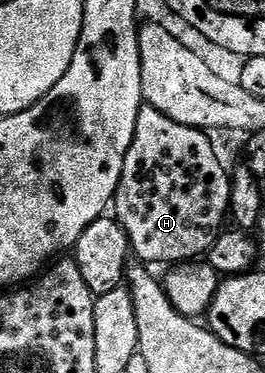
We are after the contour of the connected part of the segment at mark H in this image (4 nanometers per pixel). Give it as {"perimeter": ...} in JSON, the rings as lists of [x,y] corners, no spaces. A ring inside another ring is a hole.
{"perimeter":[[[147,104],[138,111],[134,139],[124,156],[122,179],[116,188],[114,220],[126,231],[131,252],[137,253],[141,262],[172,267],[203,258],[225,228],[224,217],[226,221],[232,204],[232,179],[208,137],[205,130],[174,123]]]}

